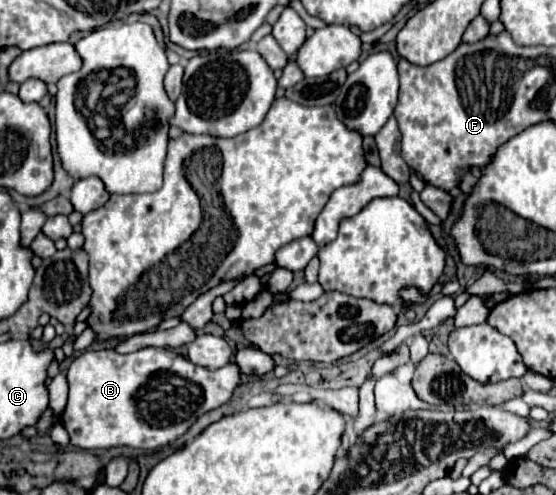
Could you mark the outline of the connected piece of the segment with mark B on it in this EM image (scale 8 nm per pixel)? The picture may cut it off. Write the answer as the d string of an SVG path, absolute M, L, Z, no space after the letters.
M146 347L126 355L112 349L84 351L72 361L66 377L70 393L60 423L68 431L70 443L80 449L110 449L124 445L142 451L156 451L158 447L166 447L182 437L200 415L224 405L232 397L232 391L240 385L238 365L228 363L220 369L208 371L164 347Z

